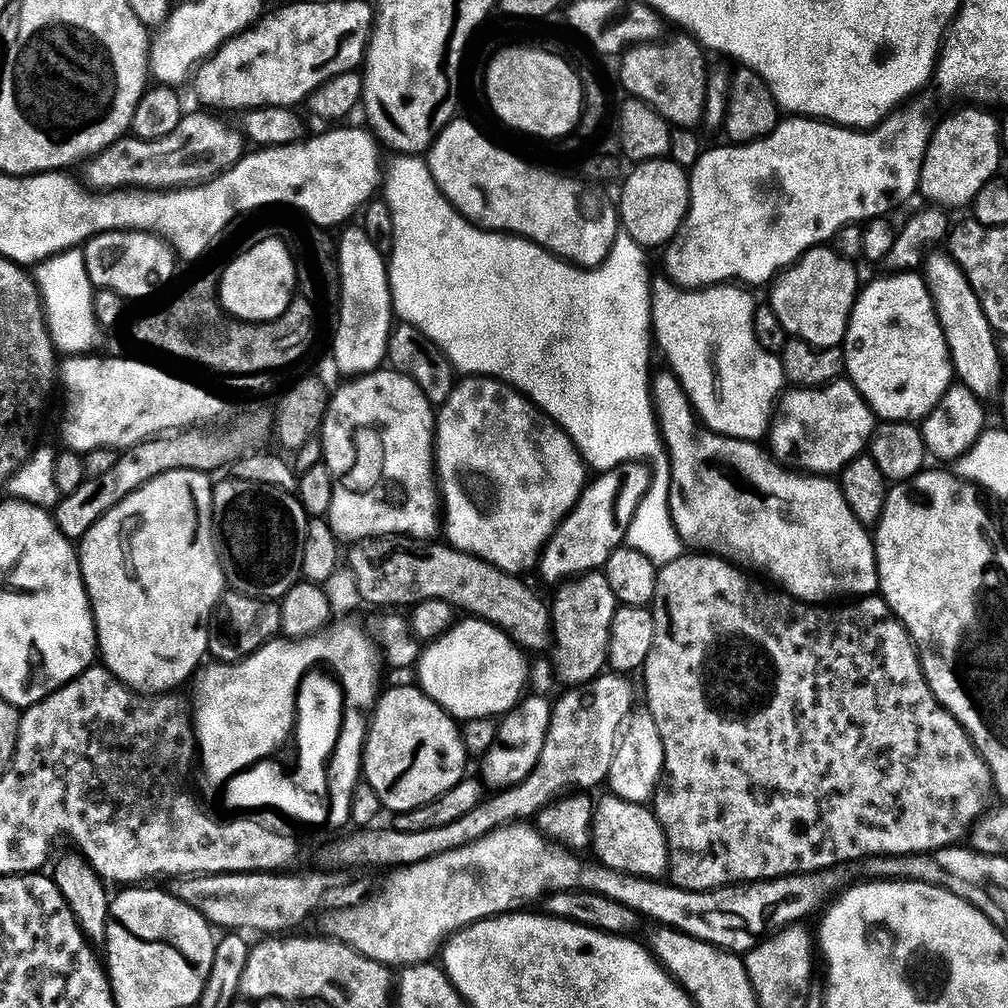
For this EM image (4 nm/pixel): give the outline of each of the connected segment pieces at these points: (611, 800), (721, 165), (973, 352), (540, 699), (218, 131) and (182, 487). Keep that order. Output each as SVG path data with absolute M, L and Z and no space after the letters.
M605 794L601 800L595 801L592 810L592 843L591 851L596 851L595 859L605 864L610 870L621 872L627 876L640 876L643 880L659 881L660 876L669 871L670 857L668 854L668 839L664 836L664 828L656 821L655 811L651 807L634 802L624 801L622 798Z
M904 106L899 110L892 113L883 124L865 131L863 134L848 134L852 136L839 136L837 125L831 122L825 122L823 120L813 120L811 118L784 118L781 119L780 123L776 125L776 129L773 130L769 136L762 137L761 140L755 140L753 144L742 144L739 146L727 146L728 148L712 148L701 155L700 160L696 163L695 168L691 169L690 172L690 187L692 189L692 204L688 207L688 217L684 219L684 225L680 228L679 234L677 234L675 240L671 244L667 245L666 253L668 252L668 276L677 285L675 286L680 290L699 290L709 286L720 286L725 282L739 282L744 286L752 286L748 284L765 284L765 286L771 285L775 281L777 275L784 271L786 268L792 267L800 257L804 256L811 248L819 248L821 246L827 245L829 242L835 241L836 235L838 235L845 226L848 224L860 224L861 222L869 222L877 218L884 218L889 215L887 213L891 210L895 204L904 204L913 195L917 195L918 189L920 187L920 175L922 174L922 166L924 165L924 159L926 158L926 150L928 149L928 144L932 141L932 134L934 131L934 120L931 120L926 113L920 108L912 108L913 106Z
M936 250L931 254L932 257L929 255L923 261L922 275L928 283L938 322L946 338L955 379L966 385L980 401L988 402L988 399L992 395L993 399L1002 388L1000 385L1002 353L997 333L992 331L990 322L978 302L978 294L974 294L966 274L962 274L962 270L954 263L951 255L944 250Z
M532 696L520 700L511 712L499 721L496 741L484 753L479 775L483 783L492 790L510 789L517 785L517 778L528 777L542 758L542 746L546 742L547 731L551 726L553 701L544 696Z
M200 110L185 115L180 125L161 140L125 138L109 146L83 165L82 180L89 189L111 190L171 190L203 184L227 172L246 155L246 137L239 127L231 128L216 116Z
M175 468L173 472L167 472L142 485L137 492L131 492L122 502L113 506L107 514L84 535L78 544L80 557L80 569L84 585L88 591L88 600L92 603L92 613L96 623L96 646L99 659L103 667L107 668L126 687L135 692L147 694L168 694L179 684L184 684L193 679L197 670L201 667L203 656L209 655L208 650L208 625L212 622L212 613L215 612L221 596L226 591L224 568L220 565L220 553L218 541L214 535L212 522L212 490L213 477L207 472L195 472L189 468Z

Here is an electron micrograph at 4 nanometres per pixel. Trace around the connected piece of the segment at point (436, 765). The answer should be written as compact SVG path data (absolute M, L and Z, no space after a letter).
M419 686L392 688L377 699L368 725L368 737L364 739L363 779L378 794L381 809L389 813L409 812L434 802L465 779L464 767L470 757L464 748L464 737L459 723L442 706L435 704Z

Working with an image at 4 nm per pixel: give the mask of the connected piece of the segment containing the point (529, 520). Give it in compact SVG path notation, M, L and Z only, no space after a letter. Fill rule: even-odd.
M491 378L461 380L464 381L461 384L459 381L453 387L450 398L439 409L436 418L434 476L442 493L442 536L444 532L443 539L450 548L485 560L503 572L520 574L523 568L530 567L532 563L533 567L537 563L560 523L580 501L586 487L586 465L571 438L527 396L521 396L516 389ZM468 432L486 432L486 442L482 440L480 444L474 444ZM472 446L478 446L478 450L474 450L474 464L464 462L466 476L460 478L462 448L466 448L464 456L468 460L468 456L472 458L472 450L468 454L468 448ZM450 456L458 456L458 468L452 468Z

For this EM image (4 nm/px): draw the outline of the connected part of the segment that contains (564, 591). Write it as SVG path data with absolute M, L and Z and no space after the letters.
M603 571L586 572L561 583L556 597L550 600L552 664L564 686L588 684L605 671L608 661L610 626L618 601Z

